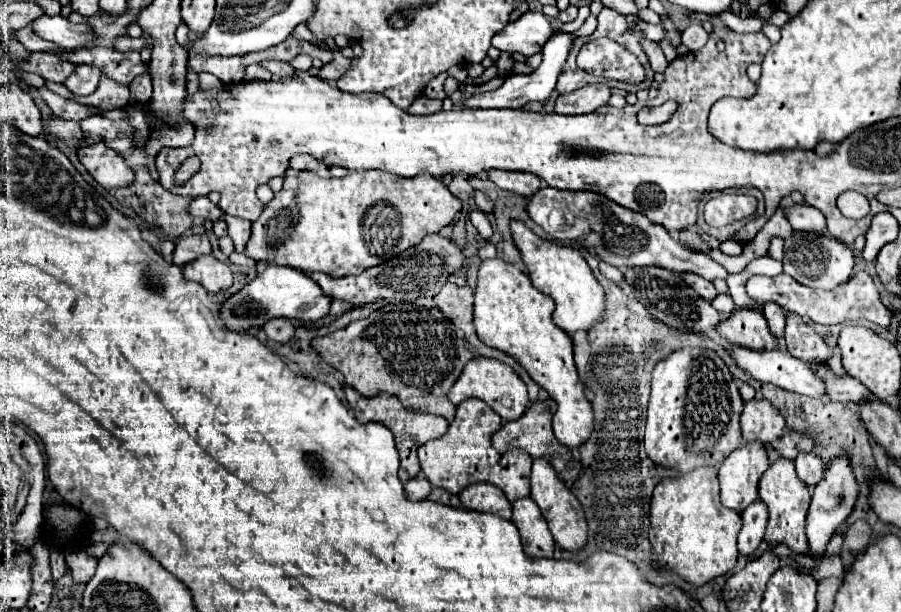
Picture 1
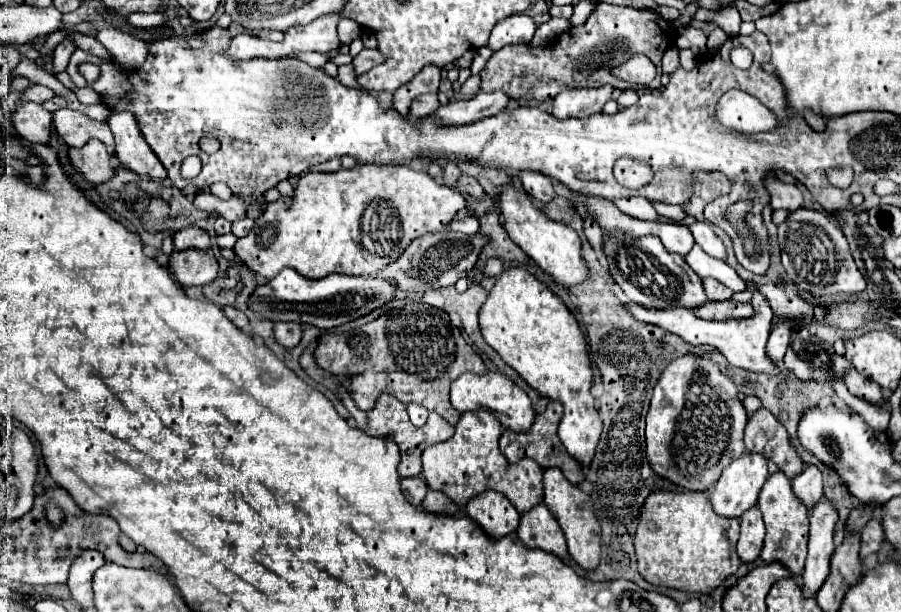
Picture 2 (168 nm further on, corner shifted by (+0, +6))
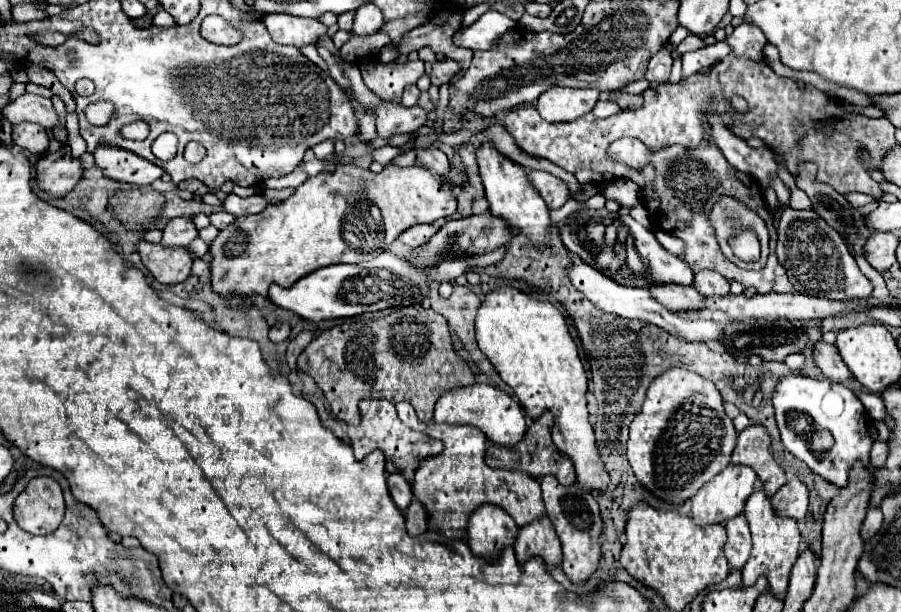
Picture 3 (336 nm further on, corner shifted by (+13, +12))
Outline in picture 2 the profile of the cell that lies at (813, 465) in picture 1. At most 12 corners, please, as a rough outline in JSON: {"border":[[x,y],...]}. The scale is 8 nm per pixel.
{"border":[[804,468],[794,480],[796,496],[810,508],[822,498],[822,472]]}

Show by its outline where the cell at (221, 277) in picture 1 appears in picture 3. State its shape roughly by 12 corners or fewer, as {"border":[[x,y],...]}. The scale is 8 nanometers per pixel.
{"border":[[141,240],[137,252],[161,284],[179,284],[191,272],[185,248]]}

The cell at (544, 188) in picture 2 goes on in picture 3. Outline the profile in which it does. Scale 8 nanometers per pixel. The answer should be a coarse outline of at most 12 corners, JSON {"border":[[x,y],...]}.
{"border":[[529,170],[529,178],[549,210],[571,198],[569,186],[549,172]]}

